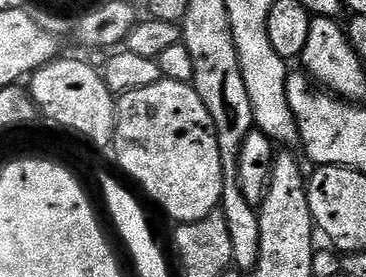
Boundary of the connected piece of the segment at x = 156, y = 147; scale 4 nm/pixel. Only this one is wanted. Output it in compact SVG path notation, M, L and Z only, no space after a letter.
M159 80L151 87L139 87L139 91L120 94L116 98L117 126L113 132L111 153L117 156L116 168L127 168L138 180L149 188L149 192L177 217L190 218L193 221L218 212L223 195L223 167L219 155L219 143L211 115L203 107L197 90L184 81Z

